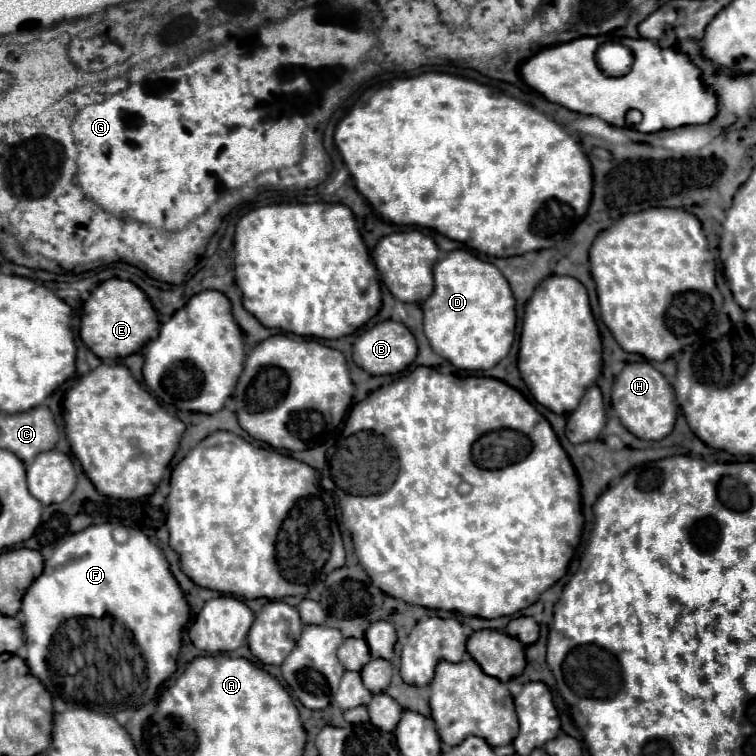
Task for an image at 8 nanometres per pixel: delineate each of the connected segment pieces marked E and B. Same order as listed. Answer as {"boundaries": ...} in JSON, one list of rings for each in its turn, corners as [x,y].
{"boundaries":[[[[111,278],[99,284],[91,292],[89,300],[85,302],[83,314],[85,316],[81,316],[81,340],[101,360],[115,360],[115,358],[131,356],[133,352],[139,352],[139,348],[145,342],[157,338],[157,332],[159,332],[157,314],[147,294],[129,280]]],[[[395,320],[377,322],[369,330],[361,332],[353,342],[353,362],[373,376],[403,372],[415,360],[415,356],[417,356],[415,336],[407,330],[407,326]]]]}

